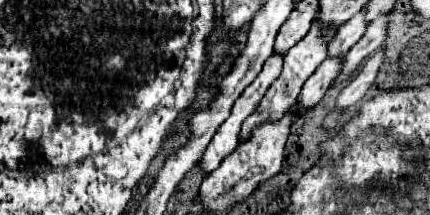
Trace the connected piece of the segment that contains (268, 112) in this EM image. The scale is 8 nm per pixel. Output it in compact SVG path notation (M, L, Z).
M310 28L310 32L296 44L292 46L286 54L284 54L284 64L282 64L282 72L280 76L270 84L270 88L266 90L264 98L260 100L260 104L256 106L256 110L242 122L242 128L240 128L240 142L246 142L250 136L252 136L252 130L264 122L278 122L288 110L290 106L296 102L300 90L302 90L302 84L308 80L308 76L314 74L314 70L324 62L326 58L326 42L330 42L330 36L332 34L326 34L326 38L320 38L322 34L318 34L318 30Z

